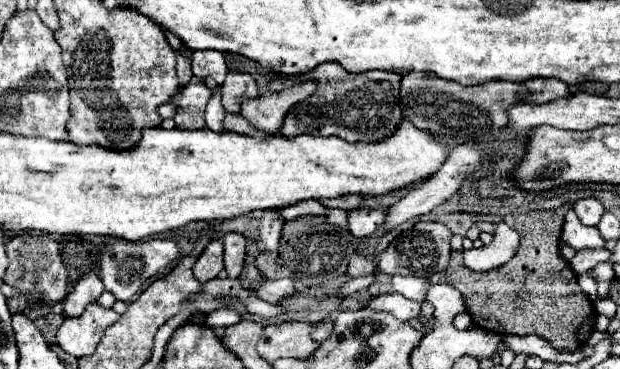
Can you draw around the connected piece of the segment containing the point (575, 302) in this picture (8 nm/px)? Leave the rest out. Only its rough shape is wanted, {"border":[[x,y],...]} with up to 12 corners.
{"border":[[568,206],[514,214],[520,246],[488,272],[452,252],[430,276],[474,326],[582,348],[596,310],[560,256]]}

